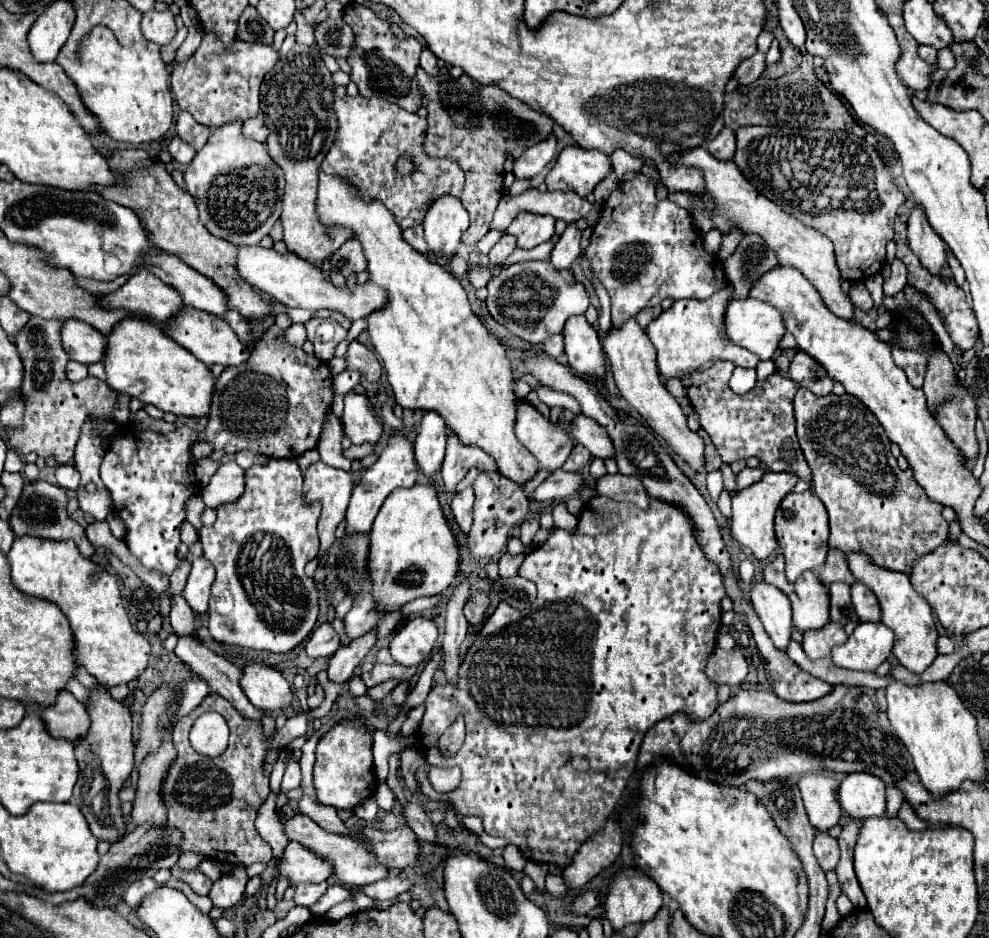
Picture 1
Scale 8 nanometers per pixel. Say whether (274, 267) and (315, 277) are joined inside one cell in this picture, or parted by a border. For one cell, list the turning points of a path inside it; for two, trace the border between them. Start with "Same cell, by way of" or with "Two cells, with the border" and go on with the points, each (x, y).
Same cell, by way of (295, 273)

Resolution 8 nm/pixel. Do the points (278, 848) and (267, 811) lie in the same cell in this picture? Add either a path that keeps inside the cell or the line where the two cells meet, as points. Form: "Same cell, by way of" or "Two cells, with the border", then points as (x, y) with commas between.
Same cell, by way of (274, 830)

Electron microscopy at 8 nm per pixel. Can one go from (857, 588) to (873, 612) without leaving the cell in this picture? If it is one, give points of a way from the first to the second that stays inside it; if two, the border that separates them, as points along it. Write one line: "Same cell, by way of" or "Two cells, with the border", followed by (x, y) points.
Same cell, by way of (868, 610)

